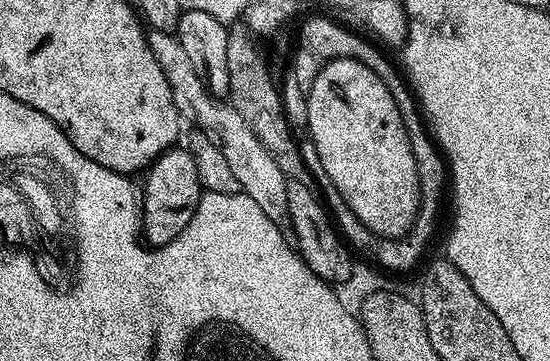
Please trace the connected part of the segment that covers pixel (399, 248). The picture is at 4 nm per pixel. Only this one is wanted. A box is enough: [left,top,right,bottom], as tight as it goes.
[298,38,449,273]

